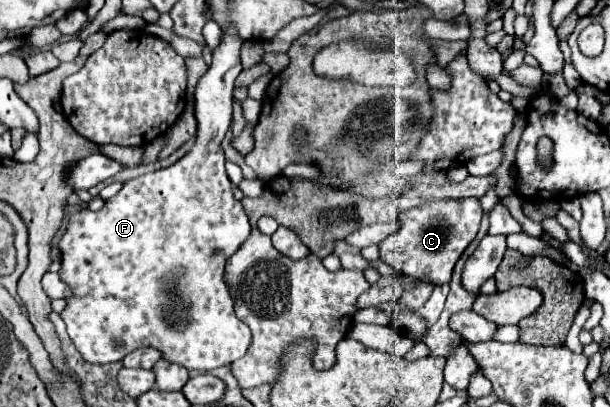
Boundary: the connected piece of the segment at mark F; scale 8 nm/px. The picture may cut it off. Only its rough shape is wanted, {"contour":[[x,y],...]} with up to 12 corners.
{"contour":[[243,39],[195,91],[193,149],[59,241],[89,363],[245,355],[223,281],[251,225],[221,141]]}

